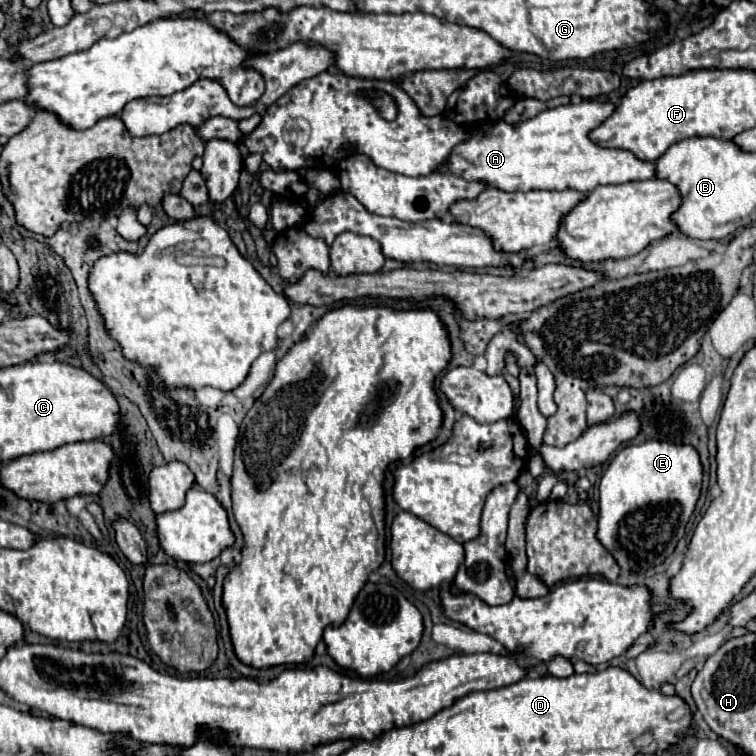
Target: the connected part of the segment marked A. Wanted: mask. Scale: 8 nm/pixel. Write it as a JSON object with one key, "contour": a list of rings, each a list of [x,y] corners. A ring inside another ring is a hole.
{"contour":[[[581,101],[579,105],[563,105],[555,109],[547,109],[533,119],[527,119],[519,125],[509,125],[505,121],[481,123],[477,129],[471,129],[471,139],[455,147],[447,171],[463,179],[477,179],[487,181],[489,185],[501,191],[563,191],[575,189],[581,193],[591,193],[591,189],[599,185],[621,185],[627,181],[645,181],[655,177],[655,163],[653,161],[639,161],[627,149],[603,149],[589,139],[591,129],[599,127],[613,111],[617,109],[615,103],[599,103],[599,101]]]}

